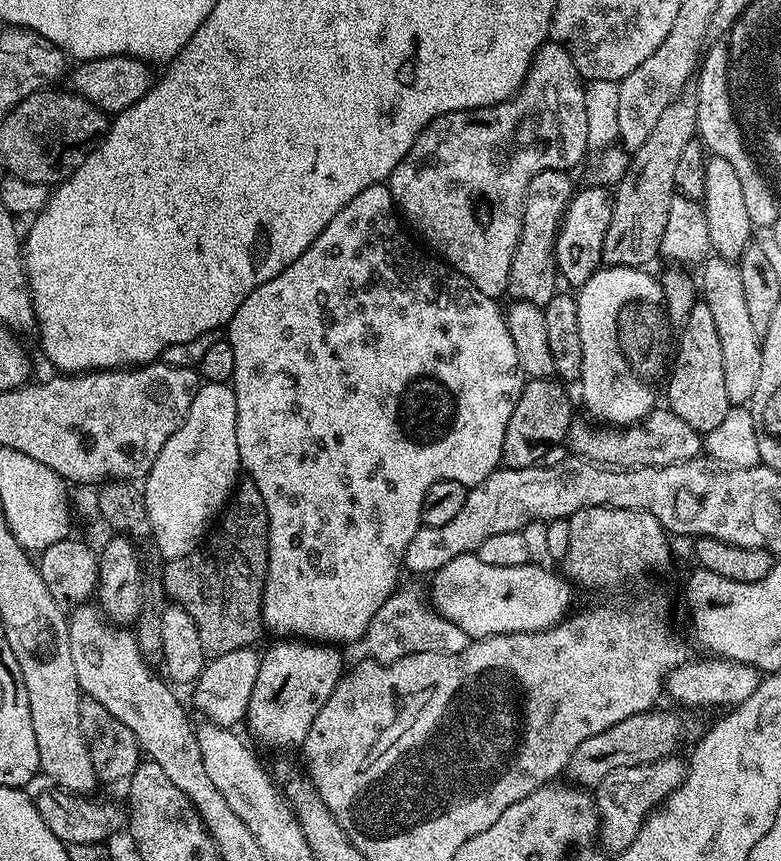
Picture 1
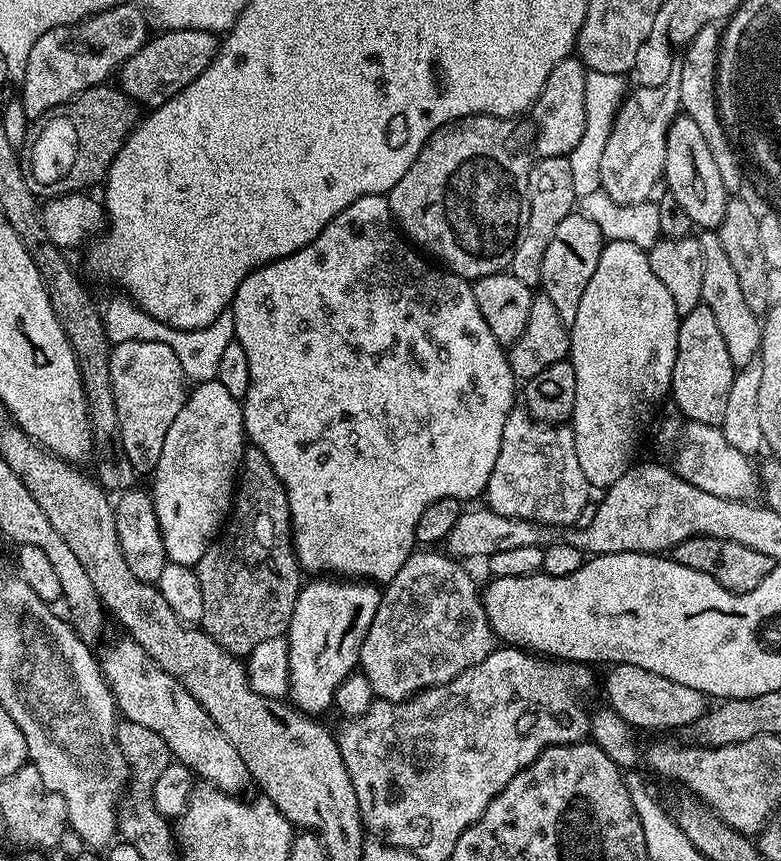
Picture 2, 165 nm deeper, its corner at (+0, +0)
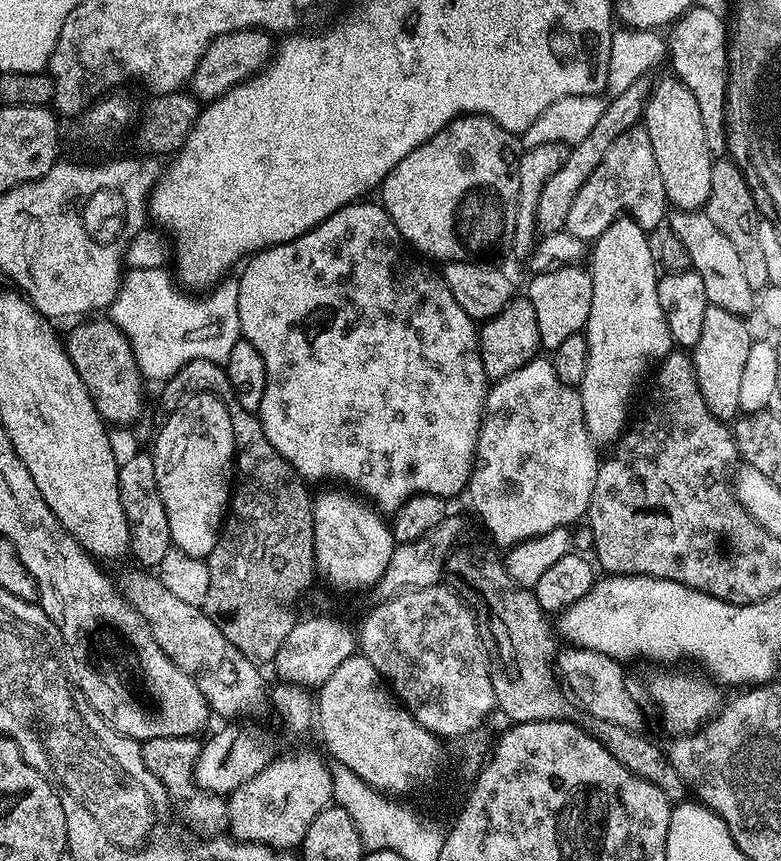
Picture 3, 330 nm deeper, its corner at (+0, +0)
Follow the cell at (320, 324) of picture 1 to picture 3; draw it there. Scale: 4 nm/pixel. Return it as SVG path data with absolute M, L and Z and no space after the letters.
M368 202L347 204L306 234L255 253L243 265L244 273L238 276L238 318L241 320L241 337L248 340L250 346L262 354L262 362L266 362L266 390L262 393L258 415L262 430L266 430L266 438L270 438L270 446L294 466L305 482L345 480L361 488L381 513L396 514L412 496L419 496L422 492L453 498L467 489L472 466L476 463L476 443L484 420L484 403L488 400L490 381L480 357L477 321L471 320L466 310L454 302L454 294L450 294L437 273L435 276L426 265L419 264L424 262L406 247L386 210L376 202L364 203Z

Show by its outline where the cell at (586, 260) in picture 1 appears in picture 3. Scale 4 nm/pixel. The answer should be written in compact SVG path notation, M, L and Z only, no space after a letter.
M576 262L561 263L547 271L537 271L528 284L526 295L538 317L541 349L551 350L562 346L566 338L581 335L587 329L594 286L591 271L587 267L579 268L578 265Z

